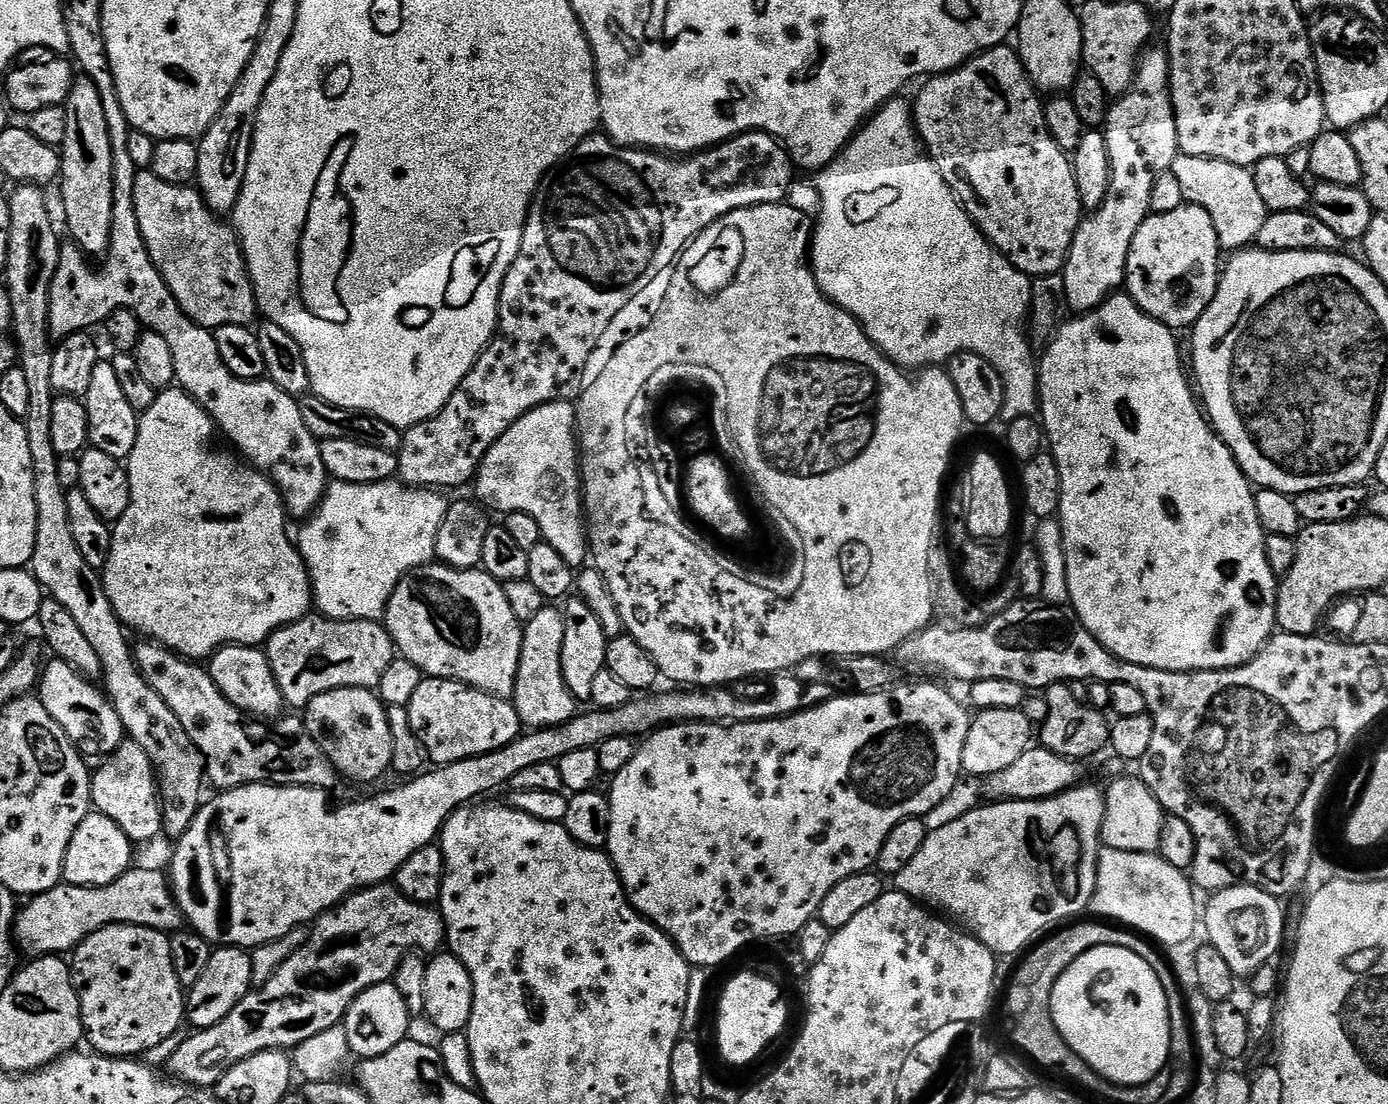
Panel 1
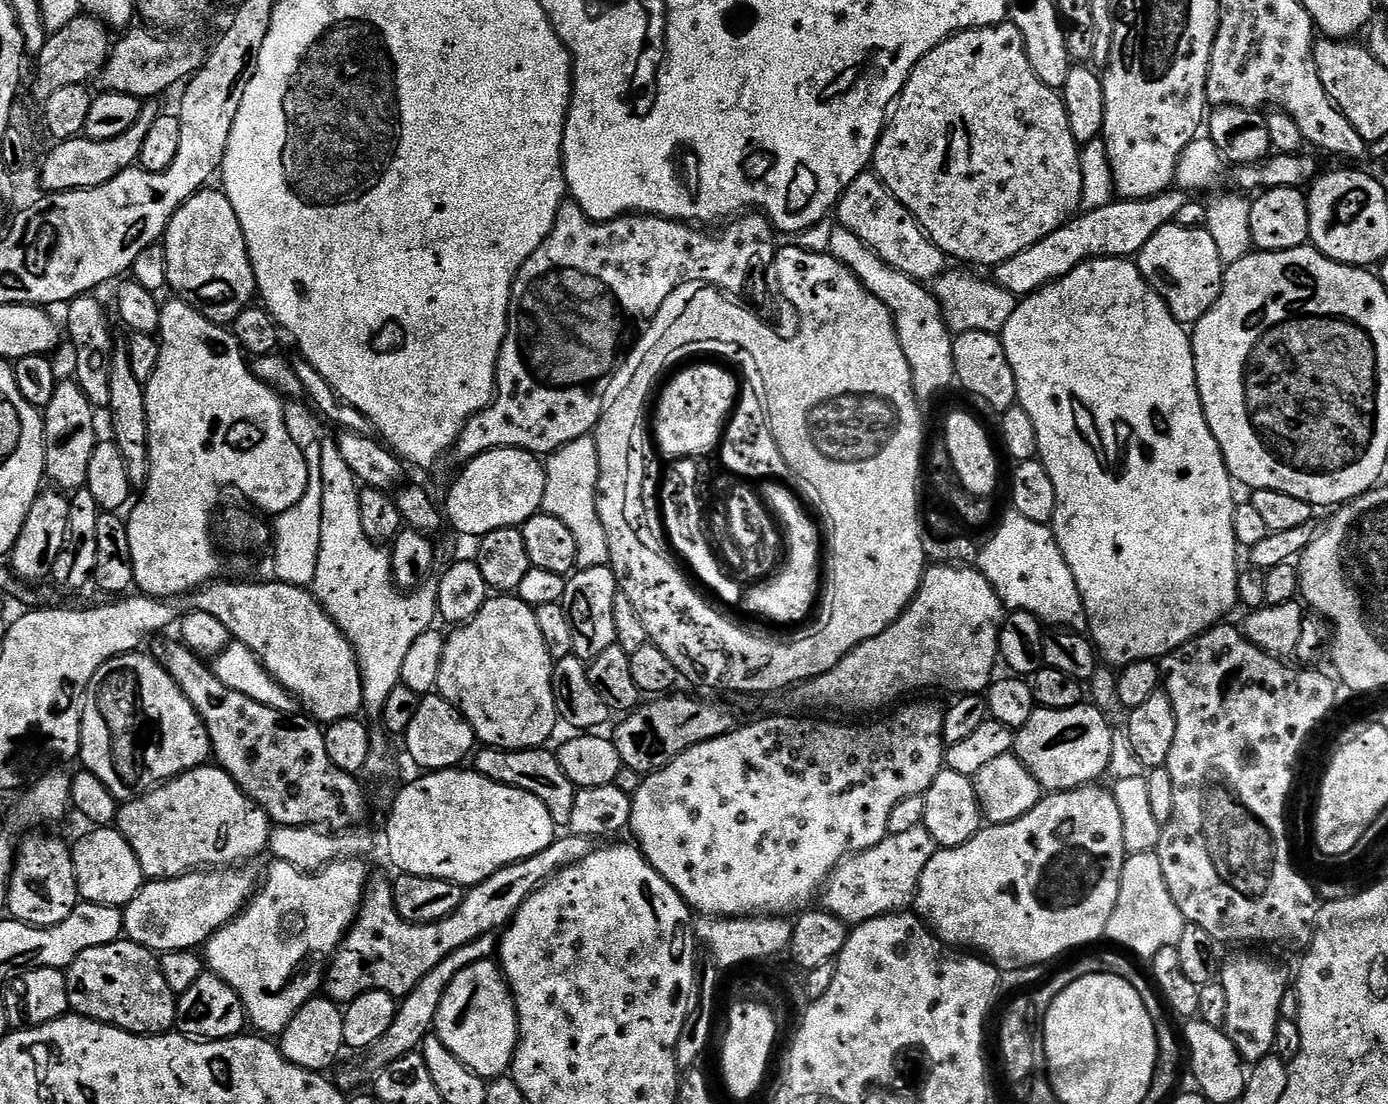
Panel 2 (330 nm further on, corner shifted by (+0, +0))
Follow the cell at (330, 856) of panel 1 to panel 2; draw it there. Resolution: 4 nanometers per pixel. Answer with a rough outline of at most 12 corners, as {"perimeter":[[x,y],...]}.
{"perimeter":[[240,866],[148,880],[123,935],[152,952],[207,944],[254,895]]}

